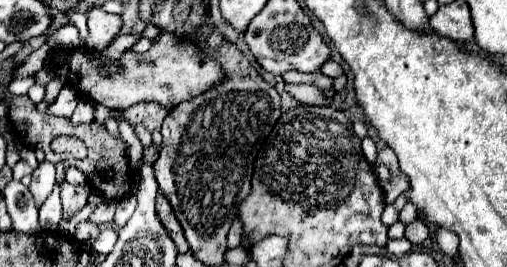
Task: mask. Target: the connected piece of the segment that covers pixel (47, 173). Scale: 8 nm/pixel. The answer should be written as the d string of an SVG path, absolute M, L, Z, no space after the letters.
M40 162L38 170L32 174L32 184L30 184L30 192L34 196L34 204L40 208L44 204L44 200L50 196L52 188L54 188L54 174L56 174L56 166L50 162Z

